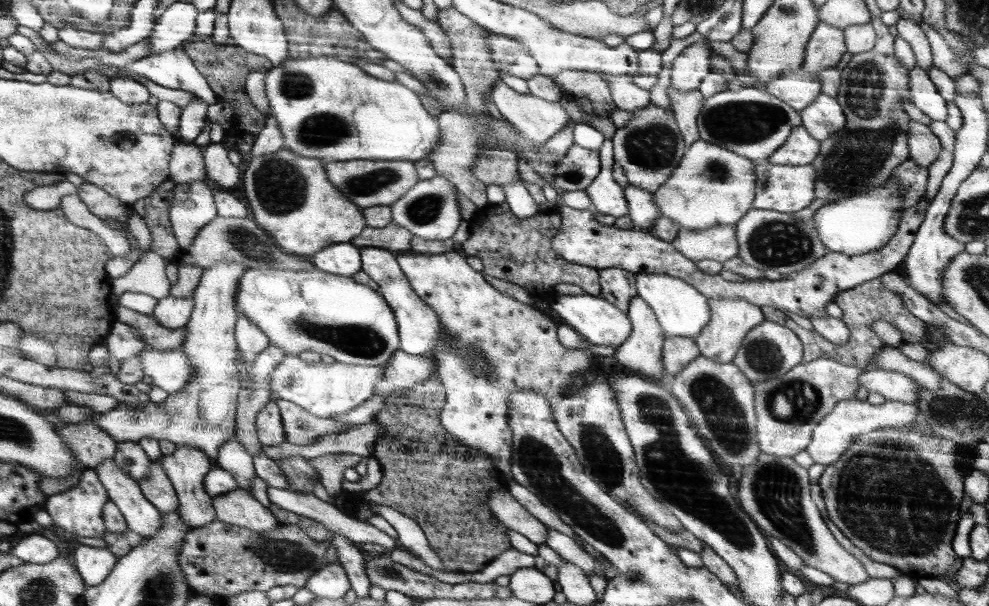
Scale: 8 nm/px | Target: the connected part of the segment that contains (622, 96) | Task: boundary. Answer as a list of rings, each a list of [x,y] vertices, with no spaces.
[[[606,76],[606,80],[612,100],[618,108],[634,111],[651,103],[651,90],[640,88],[632,82],[632,78],[620,76],[620,80],[616,80],[614,76]]]

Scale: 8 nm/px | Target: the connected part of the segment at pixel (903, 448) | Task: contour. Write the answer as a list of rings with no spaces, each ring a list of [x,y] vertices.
[[[919,426],[908,427],[907,429],[879,429],[872,434],[860,436],[855,443],[843,452],[838,462],[829,464],[825,467],[824,472],[819,480],[820,488],[823,492],[825,507],[827,508],[828,518],[839,528],[839,531],[850,542],[851,546],[858,547],[864,551],[866,556],[890,566],[902,570],[904,575],[912,577],[915,581],[920,578],[945,578],[945,581],[955,586],[955,576],[960,570],[960,558],[952,548],[952,541],[957,529],[958,520],[961,518],[960,509],[965,495],[963,482],[965,474],[969,471],[970,465],[970,448],[968,445],[958,444],[953,440],[942,438],[934,432],[926,433]]]

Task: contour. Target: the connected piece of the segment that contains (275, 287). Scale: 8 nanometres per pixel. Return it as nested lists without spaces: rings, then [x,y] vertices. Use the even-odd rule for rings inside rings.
[[[314,267],[310,272],[292,272],[292,270],[276,270],[273,268],[259,268],[248,269],[244,272],[243,280],[240,283],[239,295],[236,296],[236,309],[238,314],[241,312],[244,316],[250,317],[260,329],[266,333],[269,337],[271,344],[275,344],[285,350],[285,354],[290,356],[291,354],[300,354],[304,351],[314,351],[318,354],[328,354],[332,356],[336,361],[344,364],[364,365],[364,366],[378,366],[387,363],[394,352],[399,350],[399,327],[397,323],[397,317],[391,305],[383,298],[376,288],[370,288],[369,286],[354,282],[350,277],[337,276],[332,273],[324,272],[319,268]]]

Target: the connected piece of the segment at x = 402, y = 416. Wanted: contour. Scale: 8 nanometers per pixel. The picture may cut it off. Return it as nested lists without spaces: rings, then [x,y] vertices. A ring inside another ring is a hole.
[[[439,363],[429,379],[412,388],[402,389],[398,396],[385,397],[383,409],[375,416],[375,420],[384,427],[384,436],[377,438],[372,454],[382,466],[382,480],[376,488],[358,493],[358,500],[354,500],[355,519],[366,521],[369,516],[376,515],[370,505],[394,507],[394,510],[419,524],[430,548],[440,557],[444,571],[480,572],[486,564],[496,559],[496,556],[512,547],[508,537],[510,529],[494,515],[488,505],[491,492],[506,487],[506,478],[495,467],[489,454],[462,443],[443,429],[440,415],[447,399],[448,392],[441,377]]]

